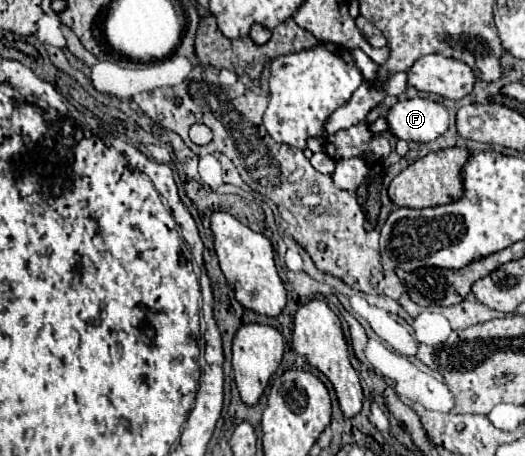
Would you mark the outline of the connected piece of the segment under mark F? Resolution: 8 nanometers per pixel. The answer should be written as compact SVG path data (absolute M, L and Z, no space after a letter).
M413 97L403 99L395 107L391 107L387 121L389 131L397 139L433 141L447 131L449 115L441 103L423 97Z

